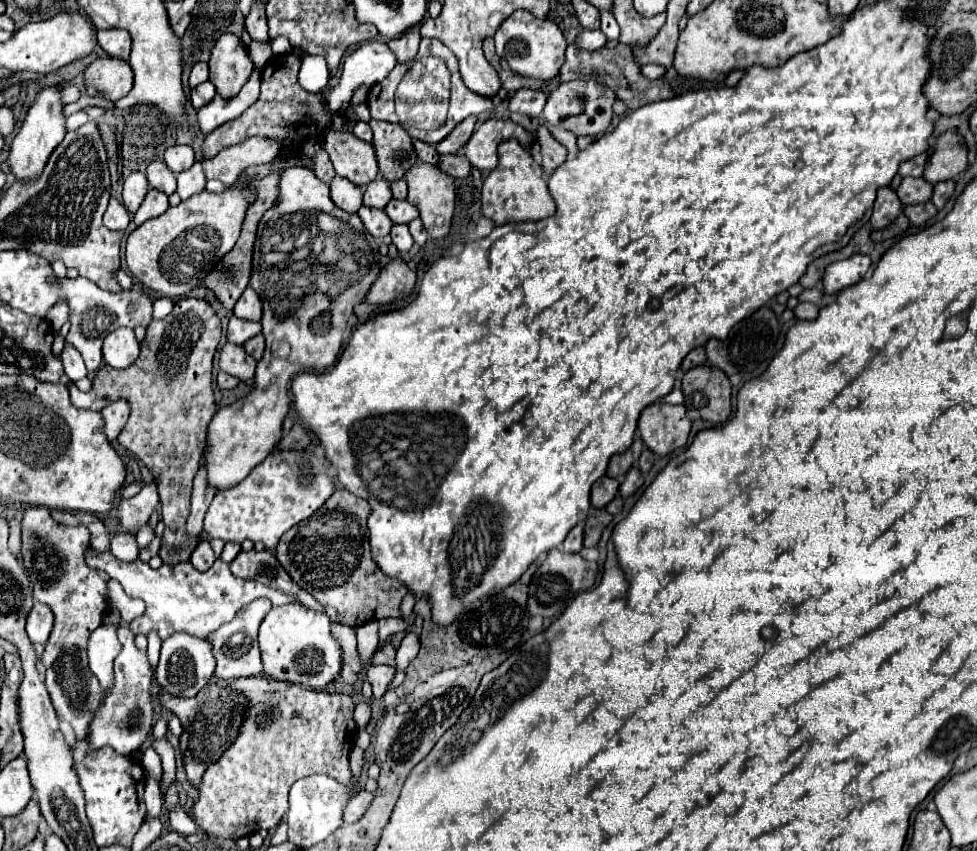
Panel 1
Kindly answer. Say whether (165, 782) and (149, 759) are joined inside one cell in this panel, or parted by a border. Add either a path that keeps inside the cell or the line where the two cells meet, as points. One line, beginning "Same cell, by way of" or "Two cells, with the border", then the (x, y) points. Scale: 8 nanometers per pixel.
Two cells, with the border (152, 746), (160, 756), (163, 769), (162, 778), (159, 782)

